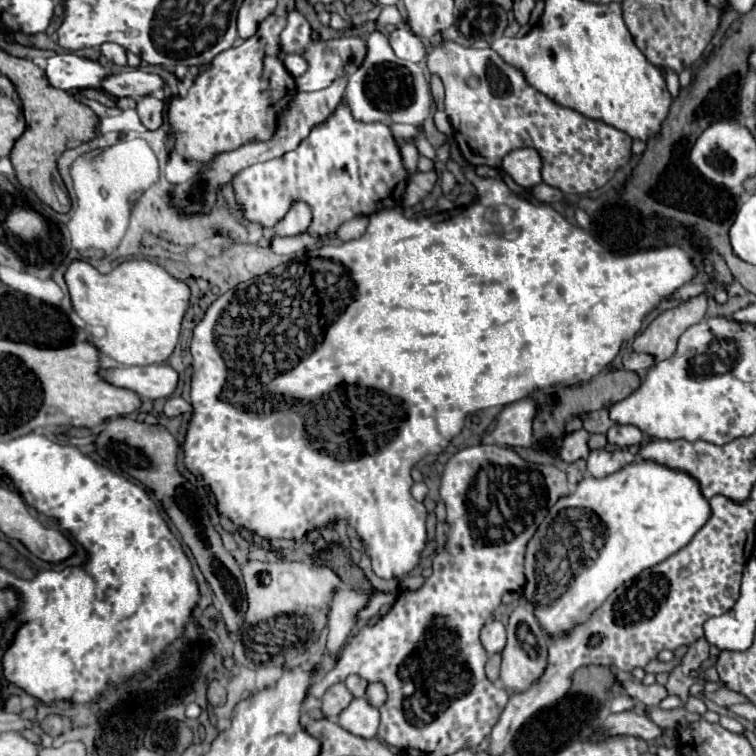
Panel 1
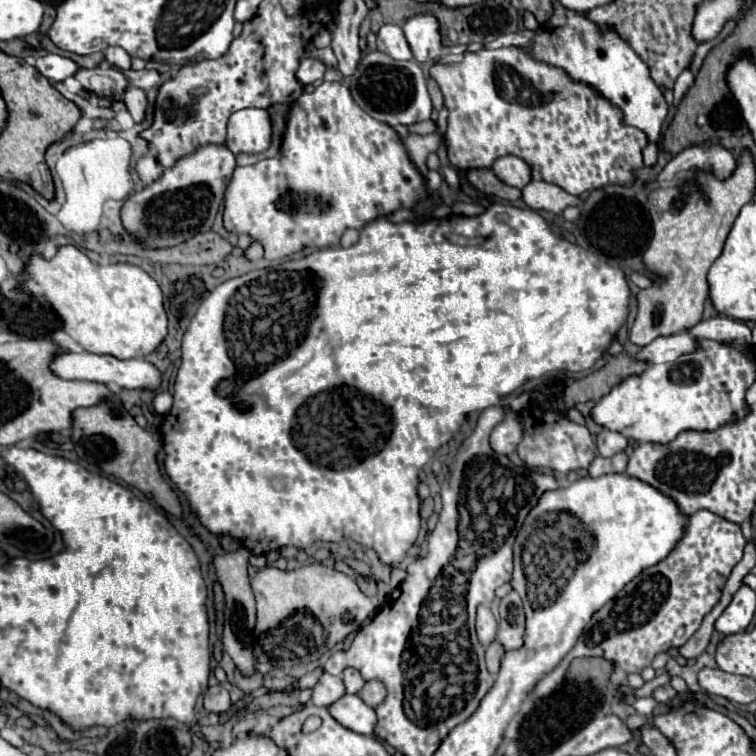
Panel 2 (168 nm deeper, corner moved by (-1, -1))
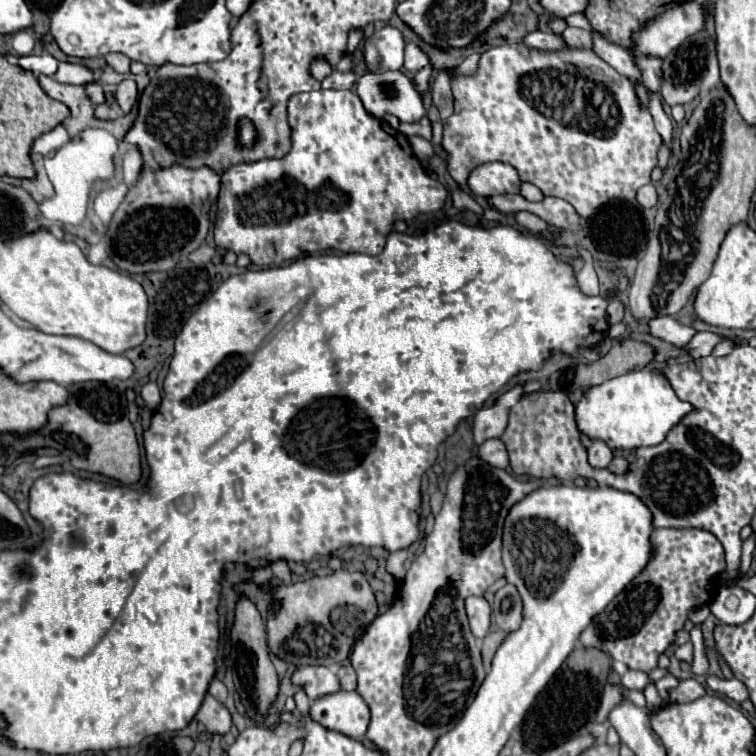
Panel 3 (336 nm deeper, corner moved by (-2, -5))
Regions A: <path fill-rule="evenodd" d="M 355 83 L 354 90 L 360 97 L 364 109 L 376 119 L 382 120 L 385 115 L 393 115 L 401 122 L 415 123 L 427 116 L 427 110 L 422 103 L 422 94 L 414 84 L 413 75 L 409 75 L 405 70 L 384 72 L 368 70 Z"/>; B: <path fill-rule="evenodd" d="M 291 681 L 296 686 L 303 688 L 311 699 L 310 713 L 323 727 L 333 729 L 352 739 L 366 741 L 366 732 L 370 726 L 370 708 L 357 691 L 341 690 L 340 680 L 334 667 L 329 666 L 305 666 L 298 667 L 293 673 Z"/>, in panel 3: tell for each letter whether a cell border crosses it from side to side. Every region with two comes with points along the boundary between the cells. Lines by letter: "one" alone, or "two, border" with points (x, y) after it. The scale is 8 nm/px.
A: one
B: two, border (341, 690), (321, 696), (312, 702)

